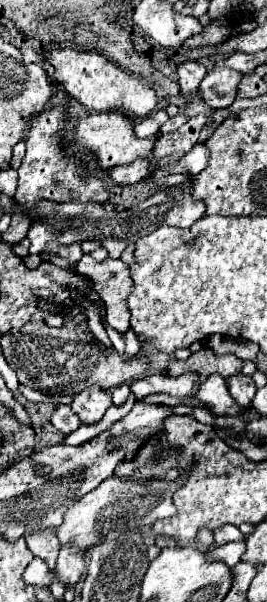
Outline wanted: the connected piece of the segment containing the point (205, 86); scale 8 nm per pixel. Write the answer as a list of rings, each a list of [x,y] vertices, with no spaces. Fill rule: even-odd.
[[[216,64],[200,84],[200,96],[210,108],[228,108],[238,92],[242,80],[240,72],[234,72],[222,64]]]

